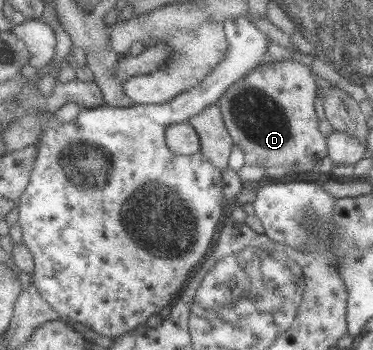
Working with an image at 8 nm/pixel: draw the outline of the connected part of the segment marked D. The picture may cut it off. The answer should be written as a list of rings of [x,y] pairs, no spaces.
[[[280,61],[277,64],[264,64],[246,72],[240,80],[226,88],[215,101],[222,121],[232,144],[243,154],[243,165],[260,167],[287,167],[296,172],[310,171],[327,154],[324,135],[318,131],[318,122],[312,101],[316,97],[314,75],[301,62]]]

